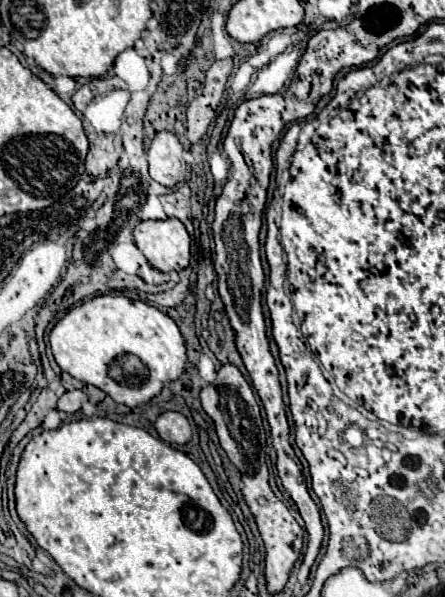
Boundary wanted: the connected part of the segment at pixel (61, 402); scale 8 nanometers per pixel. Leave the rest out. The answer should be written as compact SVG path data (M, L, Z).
M72 390L72 392L64 392L58 398L58 410L62 412L78 412L82 402L86 402L88 396L82 390Z

